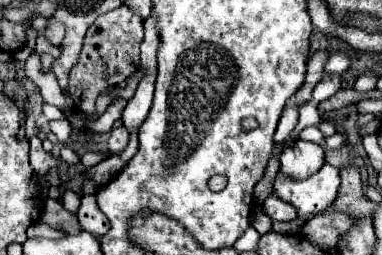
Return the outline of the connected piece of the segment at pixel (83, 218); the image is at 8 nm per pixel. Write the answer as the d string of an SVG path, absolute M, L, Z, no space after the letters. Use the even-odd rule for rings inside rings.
M85 195L81 199L77 219L79 219L81 229L91 233L91 235L95 235L95 237L103 237L109 231L109 221L105 219L101 209L97 207L97 201L95 201L93 195Z

